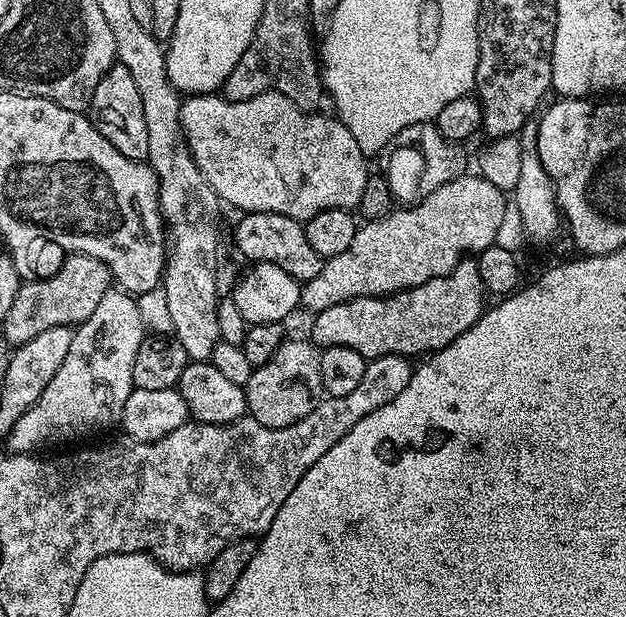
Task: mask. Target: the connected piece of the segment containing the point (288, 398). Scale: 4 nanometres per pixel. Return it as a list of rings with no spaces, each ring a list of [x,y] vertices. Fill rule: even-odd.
[[[285,339],[274,354],[274,358],[270,358],[270,362],[266,362],[260,368],[253,368],[252,370],[252,377],[246,385],[246,395],[248,397],[246,412],[252,419],[262,422],[262,426],[267,428],[290,426],[294,422],[306,418],[306,414],[314,411],[316,405],[320,403],[325,395],[322,386],[322,374],[320,373],[320,352],[315,344],[307,339],[304,340]]]

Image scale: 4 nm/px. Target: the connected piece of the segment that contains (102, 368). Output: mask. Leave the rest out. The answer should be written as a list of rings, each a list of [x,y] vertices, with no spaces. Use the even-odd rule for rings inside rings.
[[[110,290],[98,302],[94,314],[86,318],[86,322],[79,325],[72,333],[70,351],[62,366],[58,366],[58,374],[50,378],[50,386],[42,390],[42,398],[18,418],[11,432],[7,433],[7,451],[12,454],[32,454],[37,450],[44,450],[47,444],[60,444],[63,440],[80,440],[83,436],[92,436],[103,428],[117,427],[120,415],[126,406],[126,398],[132,393],[132,371],[134,370],[134,354],[138,354],[138,346],[146,338],[146,329],[142,318],[138,314],[135,299],[123,290]]]

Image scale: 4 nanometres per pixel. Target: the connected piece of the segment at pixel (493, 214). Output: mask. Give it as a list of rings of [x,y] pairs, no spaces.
[[[461,174],[443,184],[422,202],[397,207],[382,218],[361,223],[349,248],[343,254],[325,260],[316,277],[303,281],[300,289],[301,305],[305,309],[308,307],[309,313],[315,314],[363,296],[393,296],[396,292],[405,292],[408,288],[425,284],[439,276],[448,276],[469,254],[479,254],[493,247],[497,243],[496,235],[504,224],[506,194],[484,176],[468,175]]]

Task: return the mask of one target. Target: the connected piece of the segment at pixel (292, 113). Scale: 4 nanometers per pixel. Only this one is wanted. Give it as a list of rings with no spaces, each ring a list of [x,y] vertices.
[[[271,90],[262,92],[249,101],[232,102],[225,100],[220,94],[192,94],[181,103],[180,106],[180,125],[184,131],[184,137],[188,140],[188,149],[192,151],[194,162],[198,166],[198,170],[206,178],[206,182],[216,191],[216,195],[220,197],[225,205],[233,204],[236,208],[241,208],[241,213],[250,212],[277,212],[283,216],[289,216],[298,221],[306,221],[314,214],[318,214],[322,210],[330,210],[331,208],[355,209],[362,198],[362,189],[366,186],[370,169],[366,161],[366,154],[358,146],[358,142],[354,142],[354,134],[350,134],[350,130],[346,130],[346,126],[339,118],[328,116],[311,116],[308,112],[303,112],[303,107],[299,103],[291,100],[290,97],[284,96],[280,90]]]

